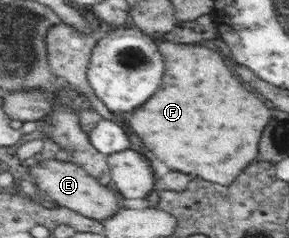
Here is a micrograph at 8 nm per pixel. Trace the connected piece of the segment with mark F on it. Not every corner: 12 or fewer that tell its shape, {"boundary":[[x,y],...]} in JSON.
{"boundary":[[158,41],[130,128],[169,168],[228,185],[271,114],[198,43]]}

